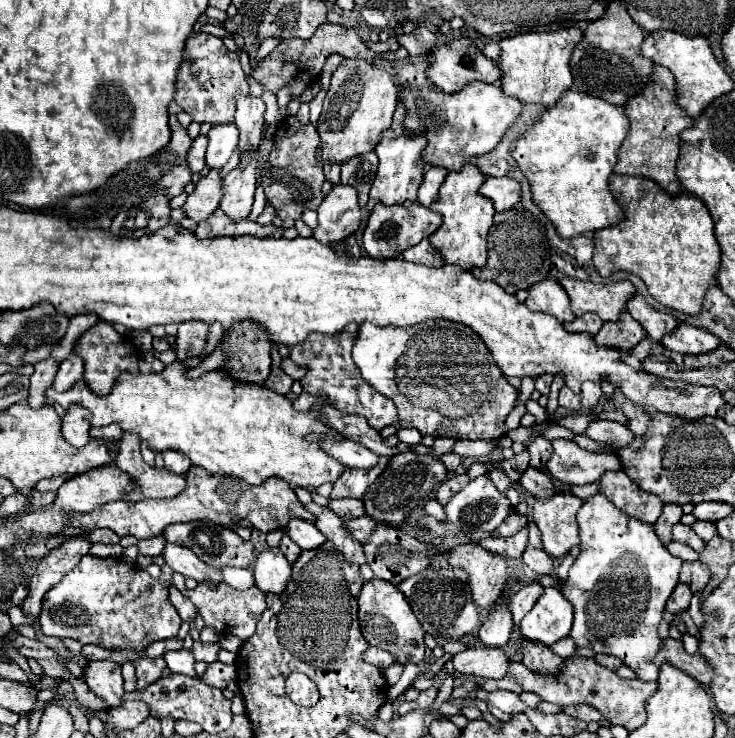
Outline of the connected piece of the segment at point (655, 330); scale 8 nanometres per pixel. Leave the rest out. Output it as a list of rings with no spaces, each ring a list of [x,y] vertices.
[[[634,294],[634,298],[628,300],[628,312],[642,324],[652,340],[662,340],[678,326],[678,320],[674,316],[654,310],[640,294]]]

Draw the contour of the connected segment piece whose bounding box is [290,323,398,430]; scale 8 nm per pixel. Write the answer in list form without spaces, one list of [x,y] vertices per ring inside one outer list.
[[[358,324],[346,326],[342,333],[332,336],[308,336],[302,344],[298,344],[296,348],[290,350],[290,358],[296,364],[306,364],[308,372],[306,376],[300,380],[306,392],[312,394],[324,394],[332,400],[332,406],[338,408],[344,414],[360,414],[364,416],[376,430],[382,430],[386,426],[394,426],[398,422],[398,412],[392,400],[388,400],[386,396],[378,394],[376,390],[372,390],[372,386],[368,386],[362,376],[360,370],[356,368],[350,350],[354,346],[356,340]]]

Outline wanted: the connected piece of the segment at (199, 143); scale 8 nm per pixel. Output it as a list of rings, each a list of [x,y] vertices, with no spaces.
[[[198,136],[190,150],[188,150],[188,166],[192,172],[202,172],[206,168],[206,162],[204,162],[204,154],[206,154],[206,146],[208,146],[208,138],[206,136]]]

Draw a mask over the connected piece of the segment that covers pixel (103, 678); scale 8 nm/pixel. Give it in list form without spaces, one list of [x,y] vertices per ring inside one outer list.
[[[96,660],[96,662],[90,662],[86,666],[86,670],[84,670],[84,682],[108,706],[116,708],[116,706],[122,704],[124,688],[122,688],[120,664],[116,664],[112,660]]]

